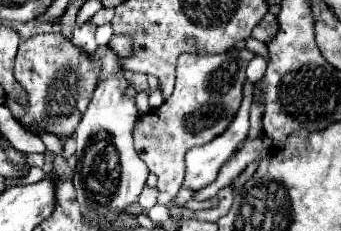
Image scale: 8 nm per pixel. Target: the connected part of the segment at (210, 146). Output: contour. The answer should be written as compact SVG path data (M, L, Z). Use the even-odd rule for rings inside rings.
M250 83L244 85L244 99L242 105L234 117L234 121L230 123L230 127L218 135L216 139L212 139L206 145L194 147L190 149L186 155L186 177L184 177L184 185L190 189L202 189L206 185L210 185L220 167L242 147L242 143L248 137L248 111L250 111Z

